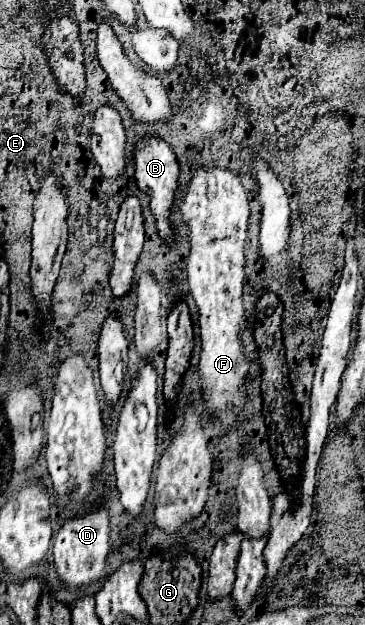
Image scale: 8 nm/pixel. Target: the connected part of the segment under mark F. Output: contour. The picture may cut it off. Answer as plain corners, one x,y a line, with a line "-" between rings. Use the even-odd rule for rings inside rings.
196,168
190,176
180,214
188,226
190,254
188,254
188,284
198,304
200,322
200,374
208,408
220,418
222,428
230,428
244,404
244,378
248,376
248,362
244,360
244,346
238,332
244,328
242,284
244,284
244,250
248,226
248,198
238,176
228,168

